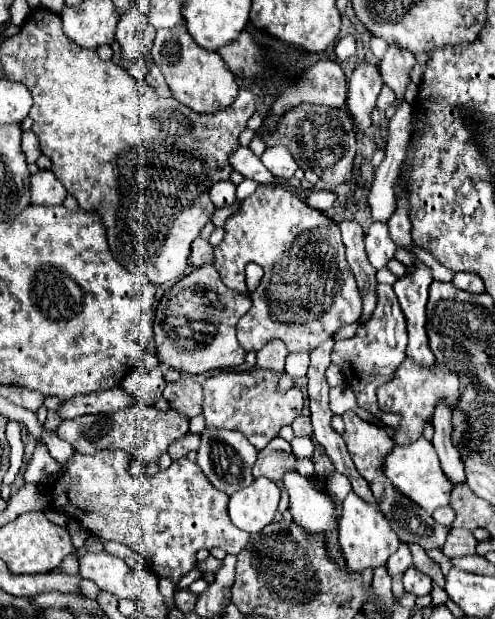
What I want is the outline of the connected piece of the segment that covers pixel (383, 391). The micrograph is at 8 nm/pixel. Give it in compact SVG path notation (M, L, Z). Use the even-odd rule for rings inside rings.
M405 360L397 372L395 372L395 378L383 386L377 388L377 398L379 398L379 410L381 412L395 412L395 414L401 414L403 420L401 420L401 426L397 428L397 434L395 434L395 444L409 444L413 442L415 438L421 436L423 432L423 424L425 422L431 422L433 418L433 408L439 400L447 400L447 404L453 408L453 418L451 418L451 424L453 424L453 444L459 446L459 440L465 438L465 432L467 432L467 426L463 424L463 414L459 412L457 408L457 400L459 400L459 378L449 372L447 368L443 370L441 366L433 366L431 370L427 368L421 368L419 364L415 364L413 360Z

